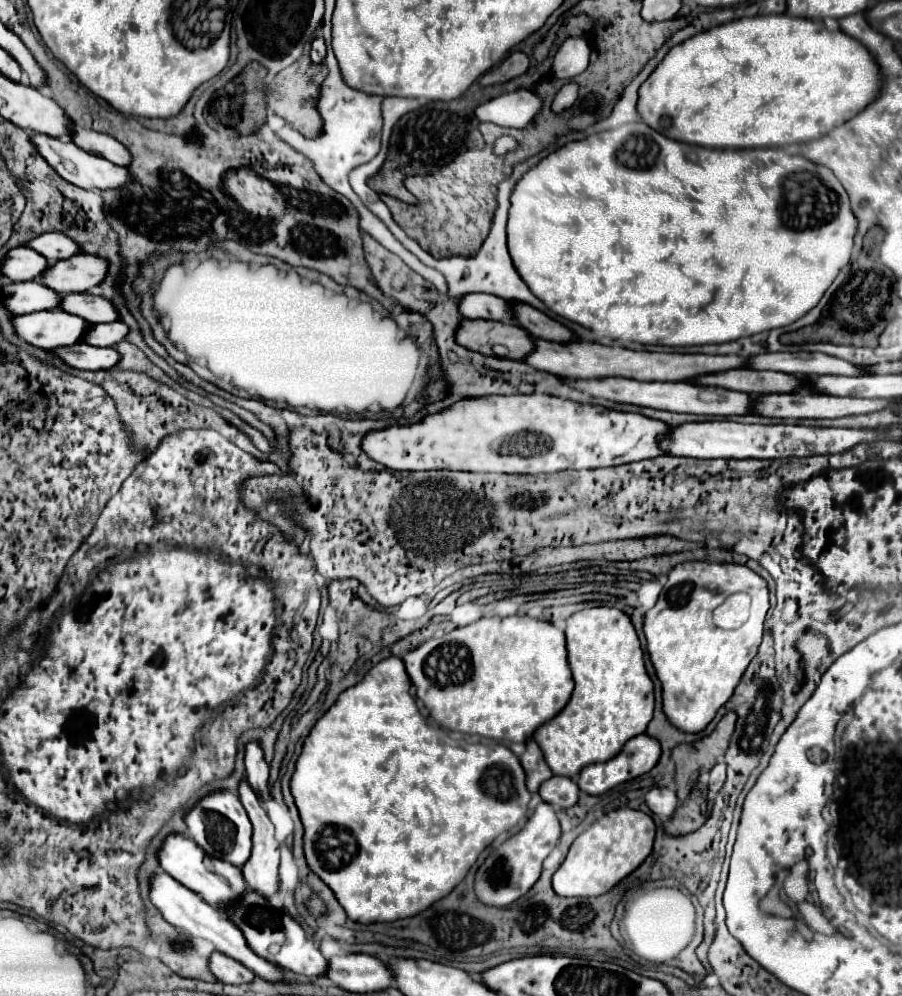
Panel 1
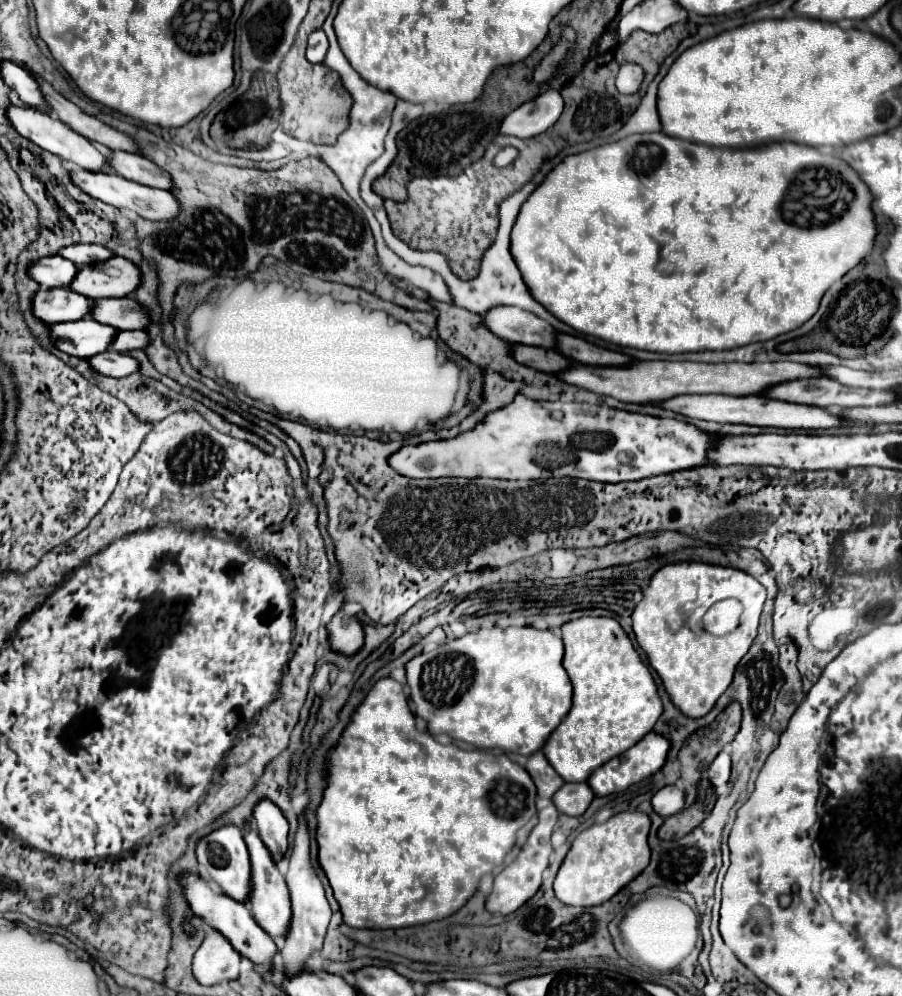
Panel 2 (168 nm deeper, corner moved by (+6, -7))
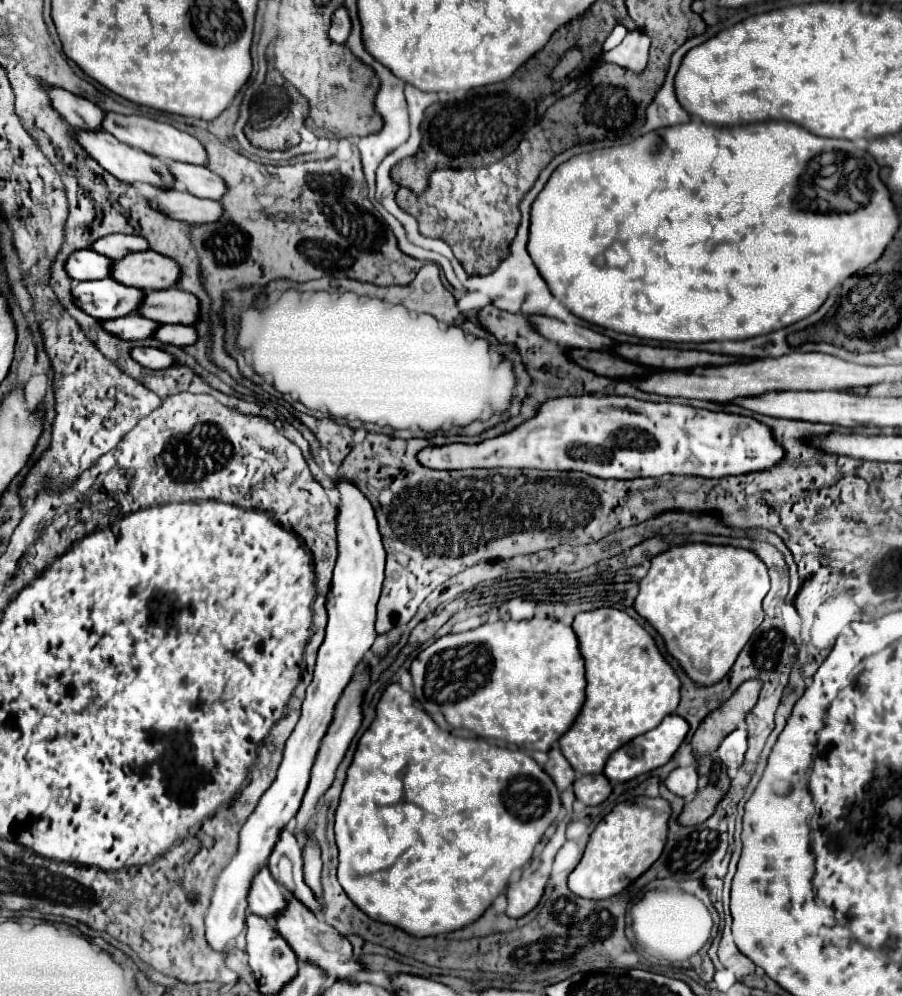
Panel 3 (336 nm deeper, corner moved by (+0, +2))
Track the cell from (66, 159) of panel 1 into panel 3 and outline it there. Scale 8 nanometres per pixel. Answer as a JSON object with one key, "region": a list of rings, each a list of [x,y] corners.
{"region":[[[183,190],[159,192],[157,200],[153,200],[151,204],[153,208],[161,208],[167,216],[189,224],[211,224],[217,222],[225,212],[221,202],[195,198],[193,194],[187,194]]]}

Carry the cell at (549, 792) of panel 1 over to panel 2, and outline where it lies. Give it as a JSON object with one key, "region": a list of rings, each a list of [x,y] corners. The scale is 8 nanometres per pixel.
{"region":[[[565,783],[555,795],[553,795],[553,805],[571,817],[577,817],[585,813],[589,803],[593,801],[593,791],[587,783]]]}

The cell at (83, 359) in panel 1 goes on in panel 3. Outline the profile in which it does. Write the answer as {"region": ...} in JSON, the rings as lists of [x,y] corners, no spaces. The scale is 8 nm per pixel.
{"region":[[[135,348],[133,350],[133,358],[145,366],[145,368],[153,368],[153,370],[165,370],[175,366],[175,358],[159,348]]]}

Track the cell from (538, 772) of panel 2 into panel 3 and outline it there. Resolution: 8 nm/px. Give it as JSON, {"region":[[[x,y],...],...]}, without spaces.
{"region":[[[557,744],[549,750],[549,762],[543,768],[545,768],[545,772],[549,772],[549,776],[557,784],[559,792],[565,792],[567,788],[571,788],[573,782],[575,782],[575,778],[577,778],[575,770],[567,762],[567,758],[561,754],[561,750],[559,750]]]}

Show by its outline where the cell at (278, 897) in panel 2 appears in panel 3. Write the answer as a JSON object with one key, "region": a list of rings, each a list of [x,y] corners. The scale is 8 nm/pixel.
{"region":[[[289,898],[289,912],[285,912],[285,916],[279,916],[277,920],[277,928],[279,934],[289,942],[289,946],[293,948],[295,956],[299,962],[303,964],[315,964],[319,966],[329,978],[333,980],[355,980],[357,972],[363,972],[365,966],[353,958],[353,950],[351,944],[345,936],[341,936],[333,926],[329,926],[327,922],[319,920],[317,916],[313,916],[305,906],[299,904],[297,898]]]}

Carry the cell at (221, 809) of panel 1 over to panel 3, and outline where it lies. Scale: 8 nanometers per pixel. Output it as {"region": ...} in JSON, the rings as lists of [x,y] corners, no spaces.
{"region":[[[263,868],[257,874],[257,880],[253,880],[253,888],[249,892],[249,908],[253,910],[253,914],[269,922],[275,920],[287,908],[285,890],[273,880],[267,868]]]}

